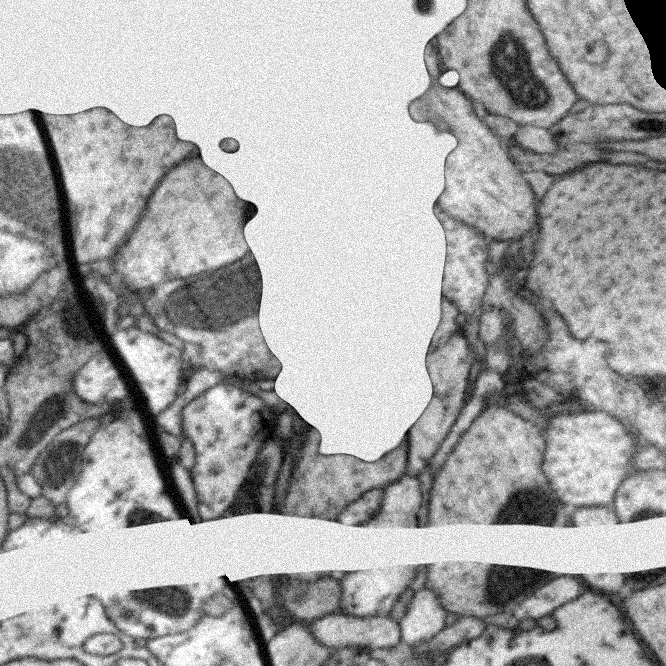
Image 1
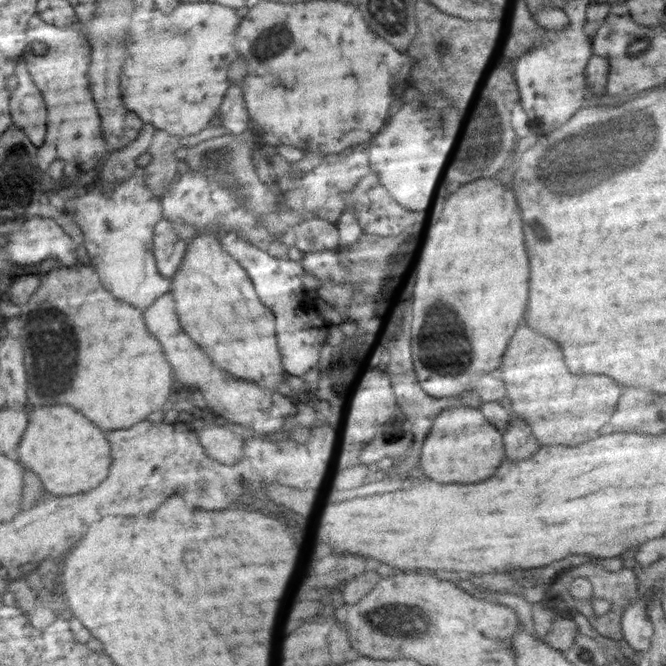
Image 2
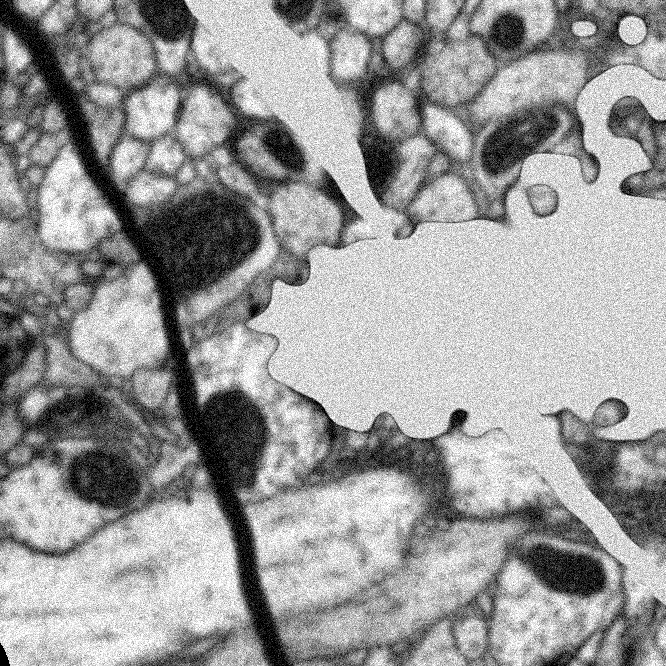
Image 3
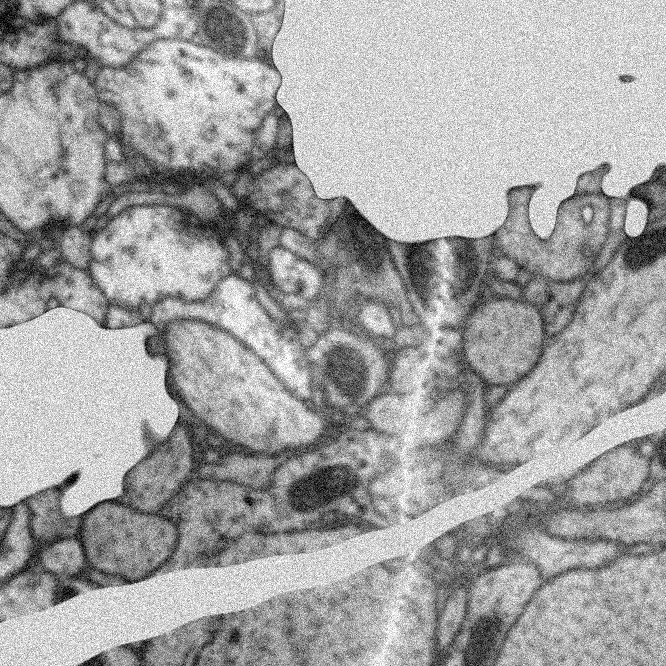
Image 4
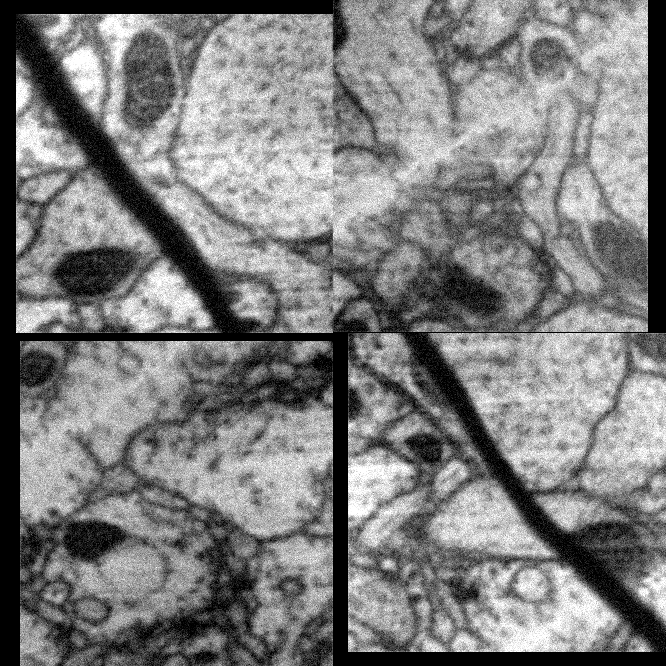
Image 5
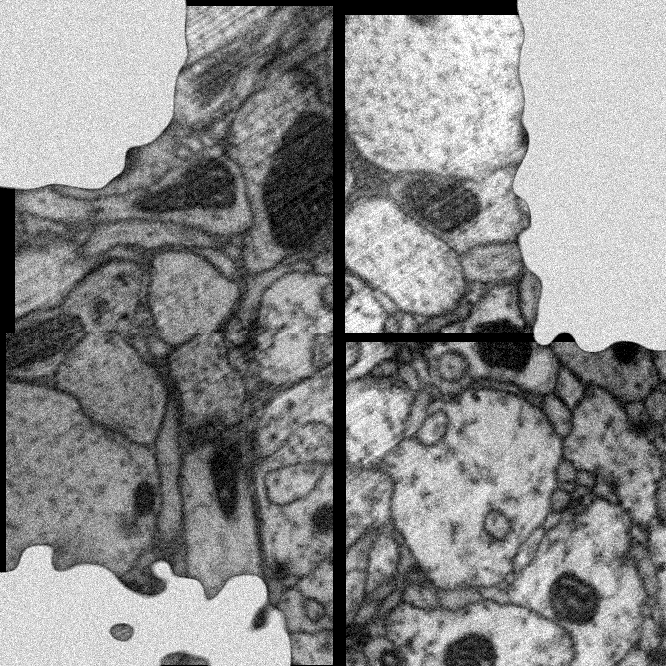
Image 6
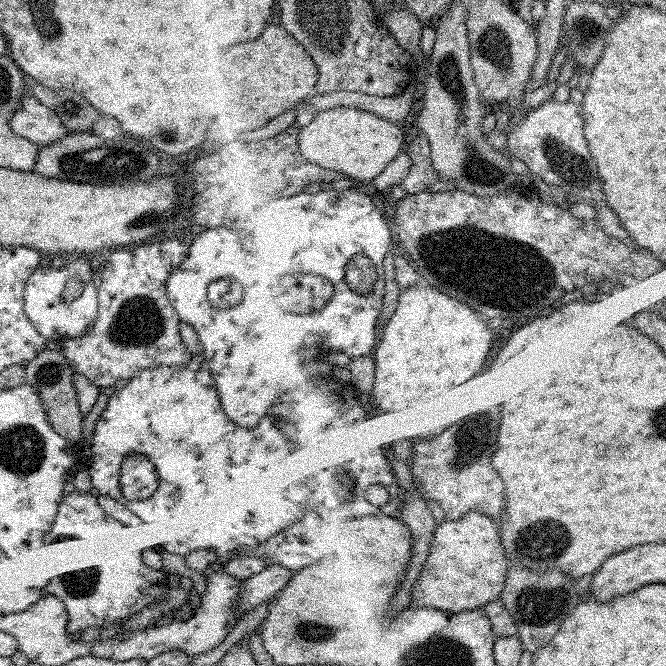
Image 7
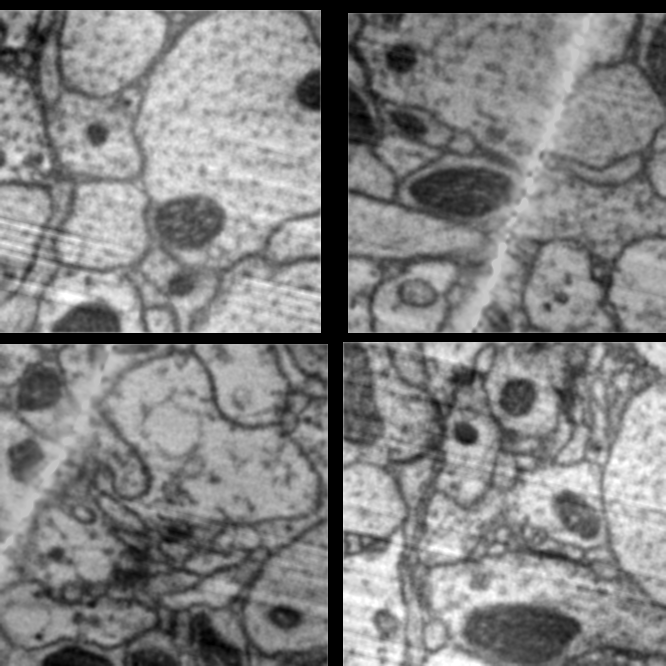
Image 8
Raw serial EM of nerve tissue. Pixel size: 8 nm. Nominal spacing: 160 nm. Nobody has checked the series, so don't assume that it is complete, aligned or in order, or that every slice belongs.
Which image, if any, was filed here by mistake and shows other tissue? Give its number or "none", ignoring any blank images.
3

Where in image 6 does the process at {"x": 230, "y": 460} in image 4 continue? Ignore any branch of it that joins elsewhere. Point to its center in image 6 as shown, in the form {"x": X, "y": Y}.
{"x": 489, "y": 263}

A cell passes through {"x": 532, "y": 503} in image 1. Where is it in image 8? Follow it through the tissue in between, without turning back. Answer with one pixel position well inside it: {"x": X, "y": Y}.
{"x": 306, "y": 596}

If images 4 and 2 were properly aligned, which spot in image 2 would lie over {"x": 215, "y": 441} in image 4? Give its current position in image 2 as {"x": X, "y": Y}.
{"x": 197, "y": 378}

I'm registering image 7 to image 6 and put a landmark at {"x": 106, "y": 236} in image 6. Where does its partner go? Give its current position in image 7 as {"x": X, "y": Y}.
{"x": 430, "y": 66}

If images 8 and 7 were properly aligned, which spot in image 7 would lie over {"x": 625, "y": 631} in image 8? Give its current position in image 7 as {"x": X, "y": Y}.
{"x": 606, "y": 277}

